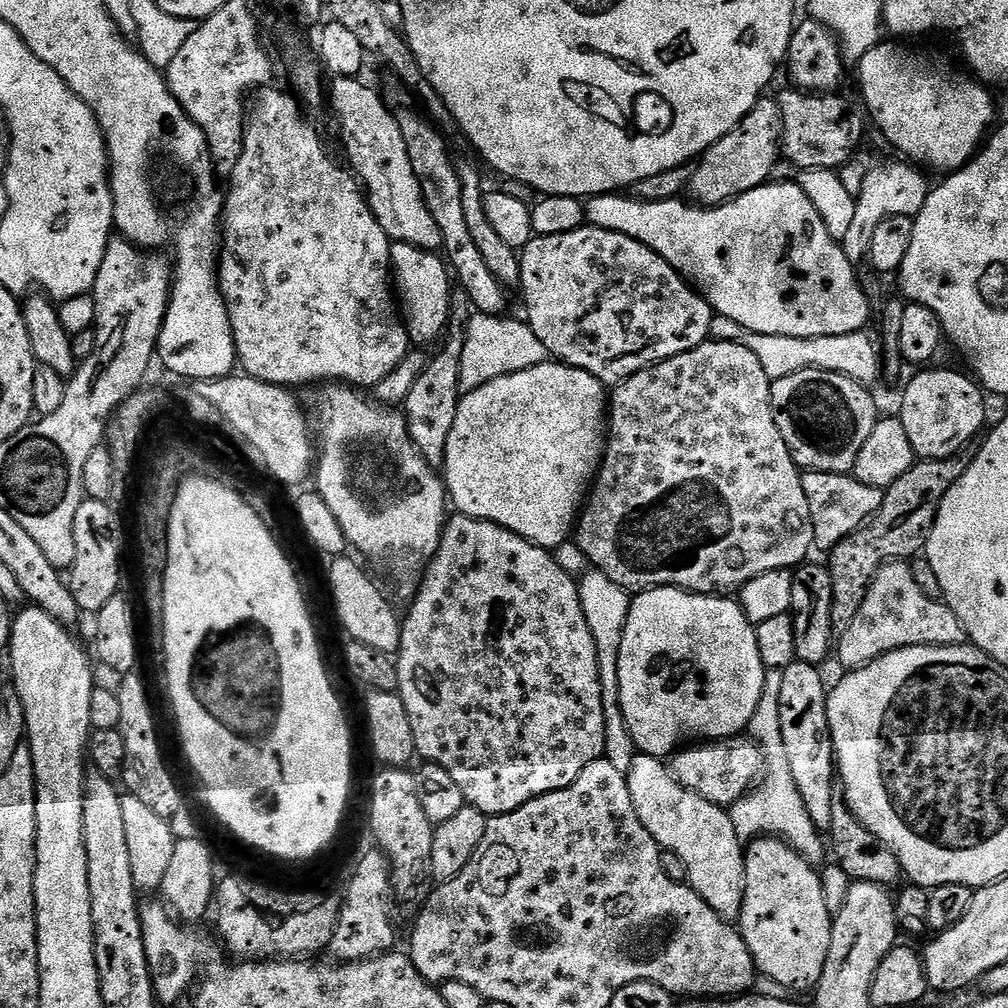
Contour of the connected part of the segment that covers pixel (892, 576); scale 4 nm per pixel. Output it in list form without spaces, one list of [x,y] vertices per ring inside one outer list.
[[[893,560],[882,565],[872,579],[872,585],[868,587],[868,593],[862,602],[862,610],[854,614],[854,622],[850,622],[848,629],[839,633],[834,656],[840,659],[841,669],[861,668],[877,660],[879,656],[899,648],[965,643],[964,627],[958,622],[958,618],[947,604],[939,599],[931,600],[924,593],[924,588],[916,581],[910,565],[911,563],[902,560]]]

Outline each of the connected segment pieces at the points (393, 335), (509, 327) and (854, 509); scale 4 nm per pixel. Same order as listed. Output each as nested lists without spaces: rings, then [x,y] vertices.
[[[276,86],[259,89],[256,105],[251,105],[244,125],[242,158],[234,166],[230,183],[226,188],[224,214],[222,217],[222,243],[218,248],[218,287],[228,307],[232,323],[232,337],[236,343],[236,359],[247,375],[267,384],[293,386],[292,384],[319,385],[321,382],[343,382],[348,386],[375,386],[382,382],[408,357],[410,341],[393,285],[390,283],[392,244],[378,224],[357,177],[343,163],[339,164],[328,153],[320,132],[304,117],[295,95],[287,96]]]
[[[473,313],[470,323],[465,328],[466,342],[463,343],[462,358],[459,359],[459,390],[462,394],[473,392],[494,378],[532,369],[549,361],[546,346],[539,341],[532,328],[521,319],[510,320],[506,317]]]
[[[805,471],[802,475],[802,490],[806,490],[806,502],[810,502],[810,518],[814,526],[812,543],[817,549],[821,548],[821,553],[824,554],[831,552],[832,548],[838,546],[838,542],[842,542],[847,536],[863,528],[882,506],[885,493],[885,489],[866,486],[858,482],[855,476],[843,472]]]

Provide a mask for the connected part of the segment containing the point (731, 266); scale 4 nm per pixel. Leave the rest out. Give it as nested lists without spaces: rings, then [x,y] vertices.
[[[769,182],[760,188],[750,190],[738,198],[728,200],[724,204],[715,206],[691,206],[687,208],[683,199],[677,198],[666,202],[650,202],[649,200],[638,200],[628,194],[605,194],[593,196],[586,204],[586,220],[593,228],[602,230],[614,230],[618,234],[626,234],[638,242],[645,244],[650,250],[657,252],[676,272],[680,273],[685,280],[691,282],[696,291],[704,297],[704,301],[712,306],[716,316],[730,318],[730,322],[738,322],[751,332],[757,332],[763,336],[789,336],[799,340],[815,340],[826,336],[850,336],[859,333],[859,328],[864,328],[868,324],[868,296],[860,289],[860,284],[856,281],[857,269],[844,256],[844,249],[841,241],[830,236],[829,230],[822,222],[822,217],[818,210],[814,208],[814,203],[806,196],[799,183],[776,184]]]

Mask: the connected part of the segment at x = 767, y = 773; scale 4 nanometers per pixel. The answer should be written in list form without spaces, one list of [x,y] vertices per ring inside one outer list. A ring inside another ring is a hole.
[[[768,670],[764,674],[762,698],[758,698],[758,710],[750,718],[746,729],[747,735],[760,746],[764,755],[764,773],[762,779],[751,792],[746,793],[738,802],[730,806],[730,815],[734,830],[741,842],[759,840],[762,836],[775,836],[790,845],[798,855],[809,864],[819,865],[819,860],[826,856],[826,840],[821,829],[810,822],[802,794],[794,786],[794,774],[790,774],[790,762],[786,759],[786,745],[782,742],[782,721],[780,713],[780,696],[782,691],[782,671]]]

